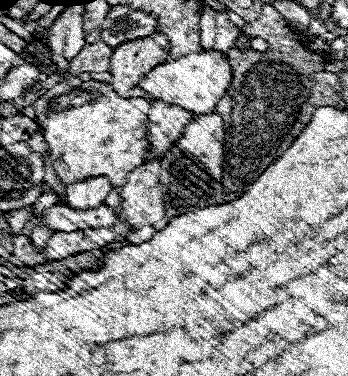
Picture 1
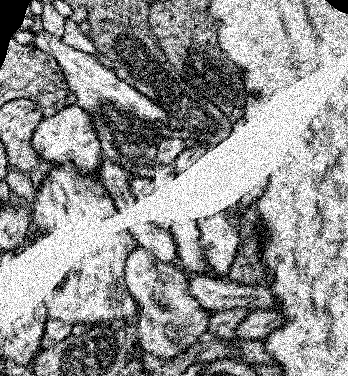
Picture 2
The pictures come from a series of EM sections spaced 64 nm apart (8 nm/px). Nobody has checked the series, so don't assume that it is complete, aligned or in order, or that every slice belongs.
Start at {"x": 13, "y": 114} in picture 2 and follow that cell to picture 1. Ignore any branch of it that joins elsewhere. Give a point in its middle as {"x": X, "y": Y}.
{"x": 129, "y": 63}

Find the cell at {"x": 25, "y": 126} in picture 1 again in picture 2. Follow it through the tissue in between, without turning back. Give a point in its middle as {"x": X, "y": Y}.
{"x": 55, "y": 332}

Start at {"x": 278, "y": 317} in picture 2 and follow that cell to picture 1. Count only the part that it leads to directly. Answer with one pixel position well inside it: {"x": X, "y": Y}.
{"x": 48, "y": 282}

